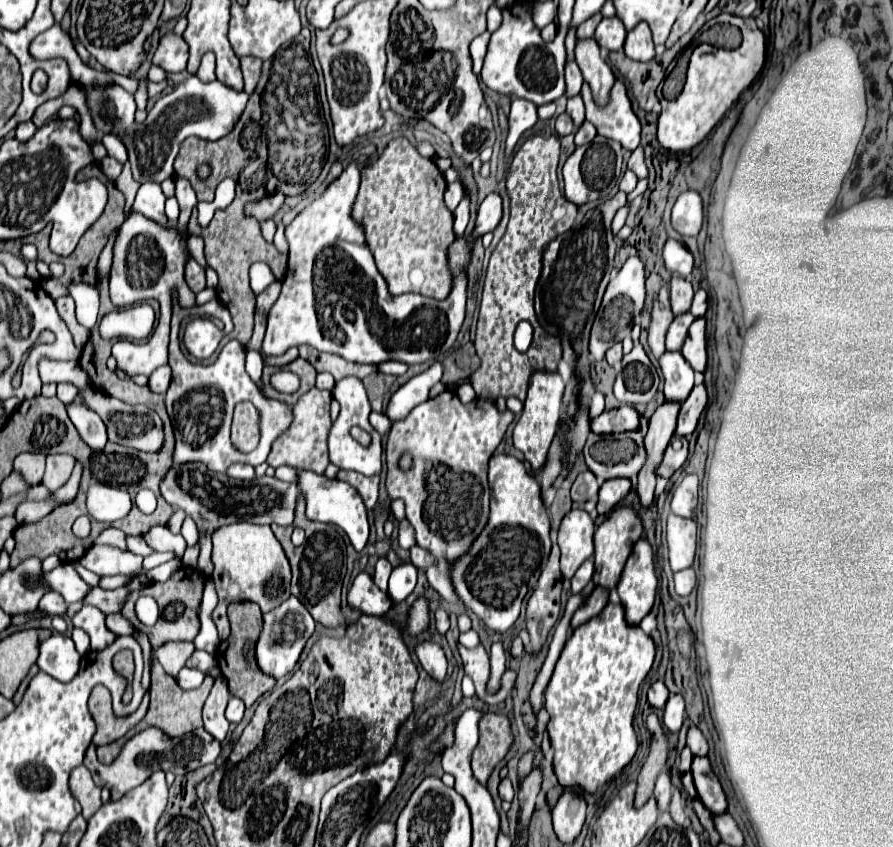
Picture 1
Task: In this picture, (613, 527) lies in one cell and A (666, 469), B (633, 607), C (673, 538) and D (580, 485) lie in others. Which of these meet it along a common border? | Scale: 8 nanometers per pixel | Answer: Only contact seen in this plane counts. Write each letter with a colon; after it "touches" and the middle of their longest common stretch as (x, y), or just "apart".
A: apart
B: touches (626, 561)
C: apart
D: apart

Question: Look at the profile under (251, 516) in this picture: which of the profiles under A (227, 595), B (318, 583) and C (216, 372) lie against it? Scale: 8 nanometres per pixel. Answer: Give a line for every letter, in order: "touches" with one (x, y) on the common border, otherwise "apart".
A: touches (240, 521)
B: touches (279, 524)
C: touches (201, 463)

